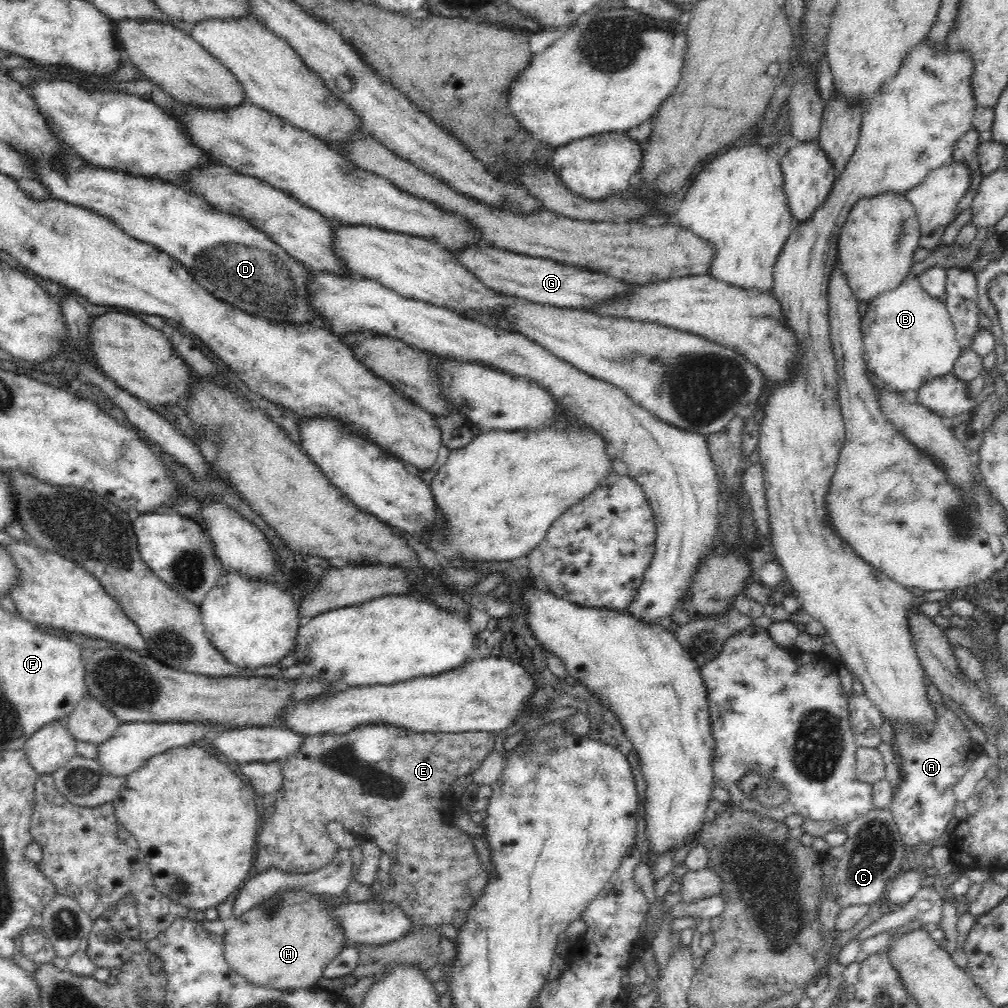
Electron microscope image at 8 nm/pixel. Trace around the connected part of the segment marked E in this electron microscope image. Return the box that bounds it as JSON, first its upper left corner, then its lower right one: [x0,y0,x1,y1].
[254,724,494,928]

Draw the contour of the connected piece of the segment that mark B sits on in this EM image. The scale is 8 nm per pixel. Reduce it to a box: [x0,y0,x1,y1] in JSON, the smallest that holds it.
[861,271,962,392]

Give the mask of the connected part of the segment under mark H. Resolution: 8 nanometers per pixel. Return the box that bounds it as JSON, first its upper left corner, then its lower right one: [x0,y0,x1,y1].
[222,892,344,990]

